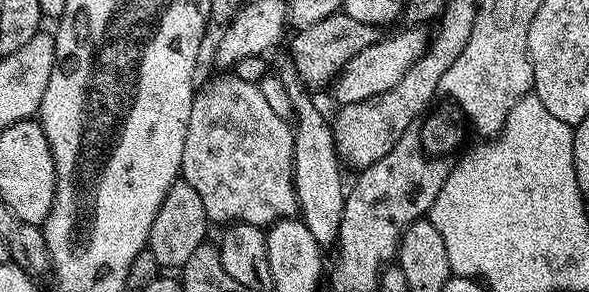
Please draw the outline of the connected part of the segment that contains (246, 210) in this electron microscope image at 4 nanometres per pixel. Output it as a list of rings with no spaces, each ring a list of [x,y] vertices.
[[[236,71],[221,73],[224,74],[214,78],[208,89],[201,93],[199,90],[192,98],[186,143],[182,147],[180,177],[190,183],[198,195],[202,195],[202,207],[206,207],[209,222],[267,227],[284,217],[296,217],[300,205],[292,172],[295,143],[293,126],[274,114],[255,80],[247,81],[239,77]]]

